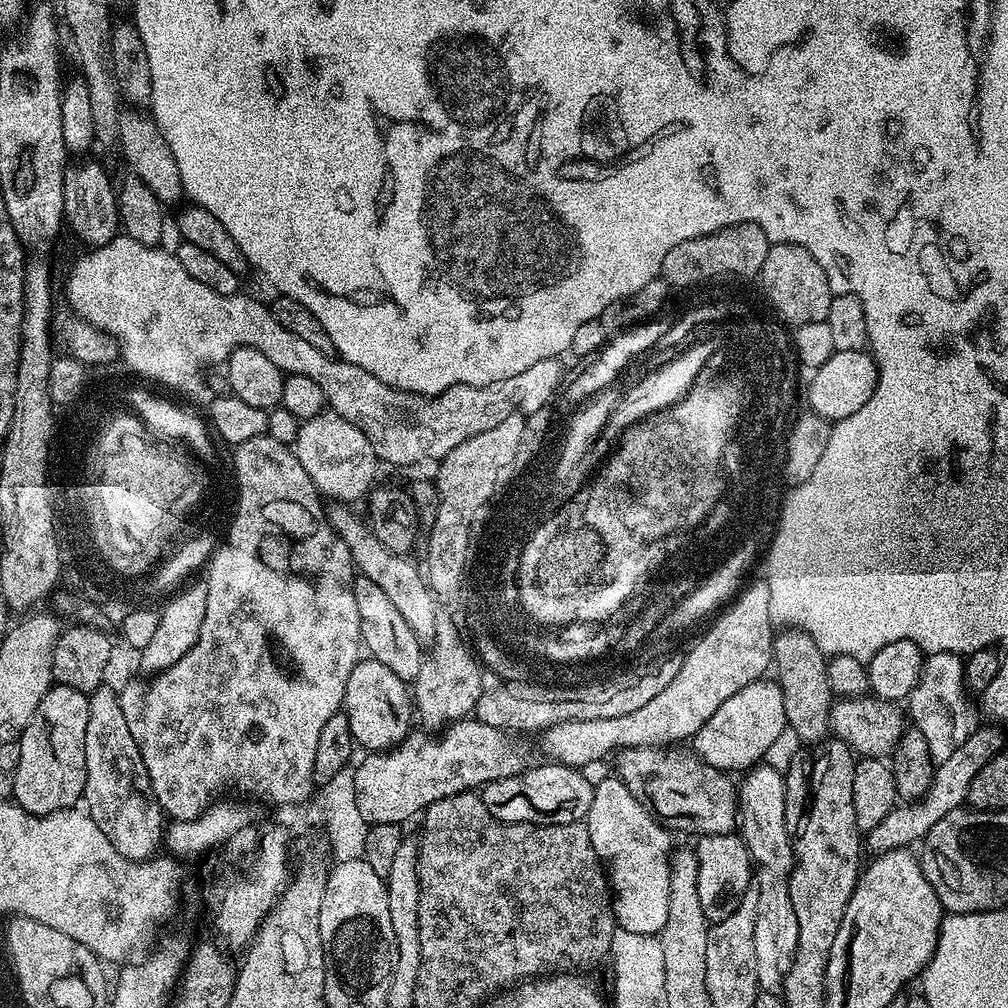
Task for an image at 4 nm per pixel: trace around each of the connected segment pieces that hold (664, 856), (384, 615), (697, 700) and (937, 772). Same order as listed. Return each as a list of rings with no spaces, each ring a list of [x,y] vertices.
[[[619,778],[596,780],[586,817],[590,842],[602,861],[610,885],[616,923],[633,934],[655,936],[666,926],[670,914],[670,857],[673,833]]]
[[[357,575],[352,582],[354,599],[358,601],[358,618],[360,619],[360,638],[367,655],[373,660],[382,662],[382,666],[387,666],[393,674],[398,674],[398,678],[405,682],[414,682],[418,678],[418,670],[422,670],[426,652],[422,647],[422,642],[417,639],[414,630],[406,626],[406,618],[398,614],[394,602],[386,598],[381,588],[375,582],[370,582],[370,578]]]
[[[756,578],[756,581],[748,589],[746,588],[731,601],[730,606],[725,607],[709,623],[699,642],[686,654],[678,675],[674,678],[674,682],[670,682],[670,686],[666,686],[666,690],[661,690],[653,697],[647,697],[640,709],[632,711],[631,714],[622,714],[619,718],[571,720],[551,724],[539,737],[540,748],[548,755],[545,757],[549,761],[584,770],[587,769],[587,764],[592,764],[603,756],[611,757],[622,748],[659,748],[691,741],[692,737],[698,734],[698,730],[702,730],[702,726],[710,722],[710,714],[714,714],[714,710],[718,710],[718,706],[722,706],[726,698],[738,694],[742,686],[750,686],[755,680],[761,679],[767,673],[764,671],[767,668],[769,671],[772,664],[772,637],[774,635],[772,589],[766,586],[763,578]]]
[[[996,726],[988,727],[992,728],[977,727],[976,732],[970,734],[970,738],[966,738],[966,742],[962,742],[962,746],[958,746],[950,758],[946,758],[946,762],[935,765],[930,786],[919,800],[904,802],[892,808],[890,814],[886,814],[886,818],[874,826],[874,830],[866,833],[867,851],[869,848],[872,854],[879,854],[895,848],[908,848],[912,843],[915,845],[923,841],[924,835],[931,830],[934,822],[938,822],[938,818],[946,818],[950,810],[961,807],[967,801],[974,774],[978,774],[978,770],[982,770],[982,766],[986,766],[986,762],[990,762],[990,758],[994,758],[1005,747],[1004,736],[1000,733],[1003,731]]]

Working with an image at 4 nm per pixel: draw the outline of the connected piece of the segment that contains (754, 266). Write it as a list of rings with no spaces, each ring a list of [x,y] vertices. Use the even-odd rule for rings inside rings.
[[[735,224],[674,246],[662,258],[660,276],[673,289],[688,288],[714,276],[755,277],[762,270],[762,262],[766,262],[769,247],[770,241],[757,224]]]

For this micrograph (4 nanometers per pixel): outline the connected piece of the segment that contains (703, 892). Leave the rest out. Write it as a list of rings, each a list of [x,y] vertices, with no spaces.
[[[735,831],[701,836],[695,841],[694,851],[698,858],[698,902],[702,902],[702,914],[708,919],[709,925],[717,924],[722,922],[722,918],[730,918],[730,914],[734,914],[742,894],[753,883],[754,861],[752,855],[748,853],[743,838]]]

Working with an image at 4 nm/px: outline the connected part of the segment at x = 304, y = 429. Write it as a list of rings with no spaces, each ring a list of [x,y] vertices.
[[[331,410],[319,412],[297,428],[300,429],[296,432],[294,443],[296,457],[298,462],[302,462],[302,470],[310,474],[310,482],[314,482],[321,497],[332,502],[363,501],[374,487],[372,479],[378,467],[376,451],[370,438],[366,438],[366,434],[362,434],[354,422],[346,422],[346,418]]]

